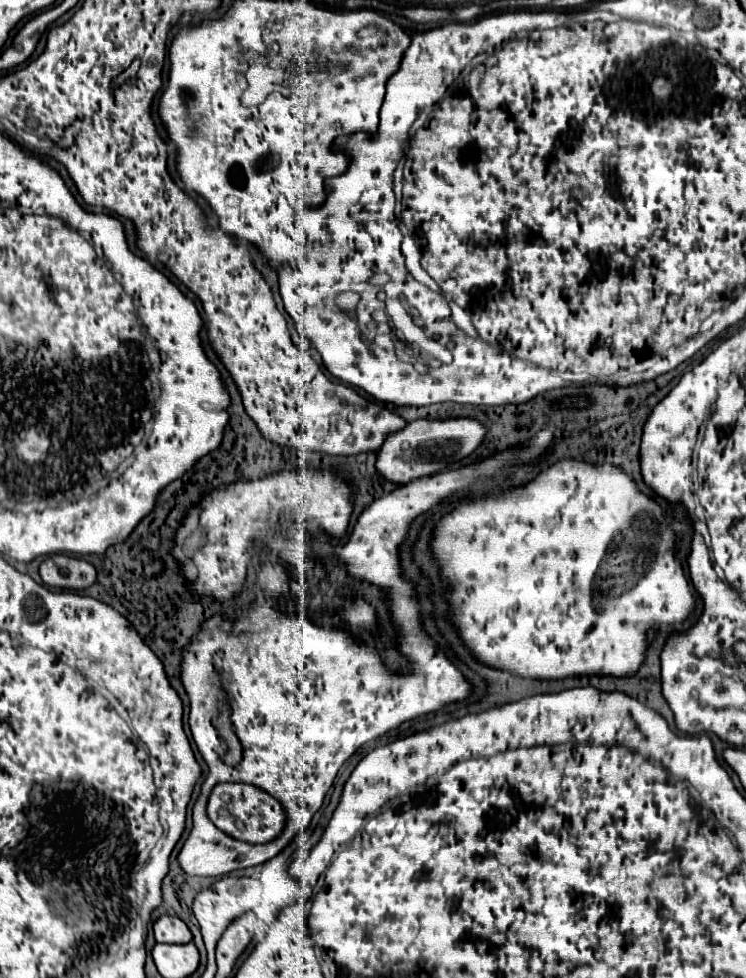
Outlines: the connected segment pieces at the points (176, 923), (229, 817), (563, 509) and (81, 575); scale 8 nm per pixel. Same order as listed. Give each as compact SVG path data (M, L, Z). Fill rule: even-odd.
M163 915L153 925L157 943L189 943L193 941L193 935L189 927L179 919L171 915Z
M219 783L211 791L207 815L213 821L215 827L219 827L223 833L227 833L233 839L245 841L245 843L269 843L279 837L279 831L283 831L283 825L287 821L283 805L271 797L267 791L247 785L247 783Z
M559 461L551 465L547 471L539 473L537 479L523 489L515 489L503 493L501 497L483 497L479 501L459 505L449 515L445 515L433 539L433 555L441 565L443 577L449 579L453 591L449 593L451 601L451 619L459 627L459 635L463 637L465 645L479 657L483 663L515 671L521 677L535 677L535 679L561 679L561 677L575 677L575 675L613 675L625 677L635 675L639 665L643 663L643 655L647 651L647 629L657 629L663 625L677 625L689 617L695 607L695 597L691 587L683 575L683 567L675 555L675 531L669 527L669 515L657 501L643 495L637 485L627 477L621 467L603 463L583 463L583 461ZM605 563L605 583L599 575L601 565Z
M53 555L41 563L39 575L45 585L55 589L87 589L95 583L97 571L85 559Z

